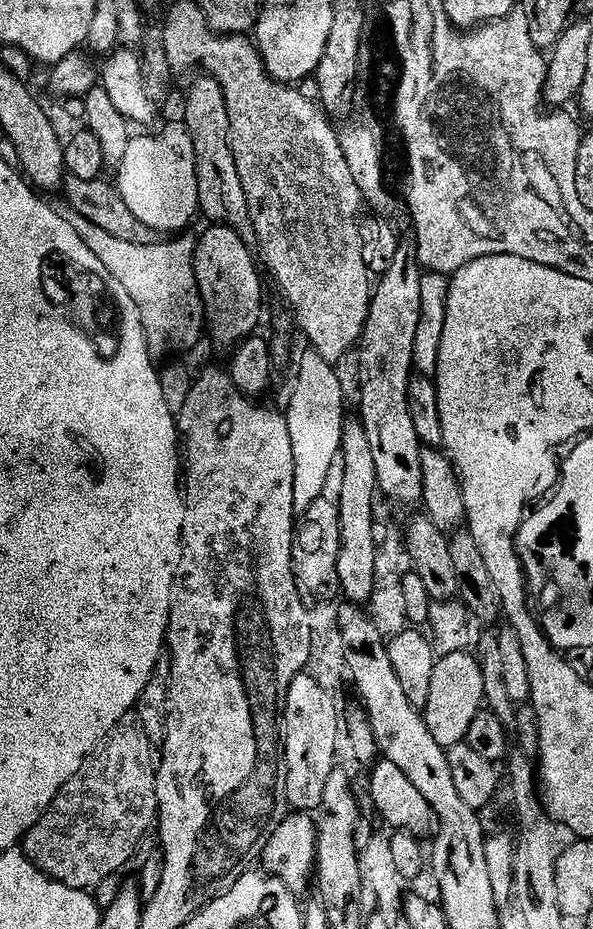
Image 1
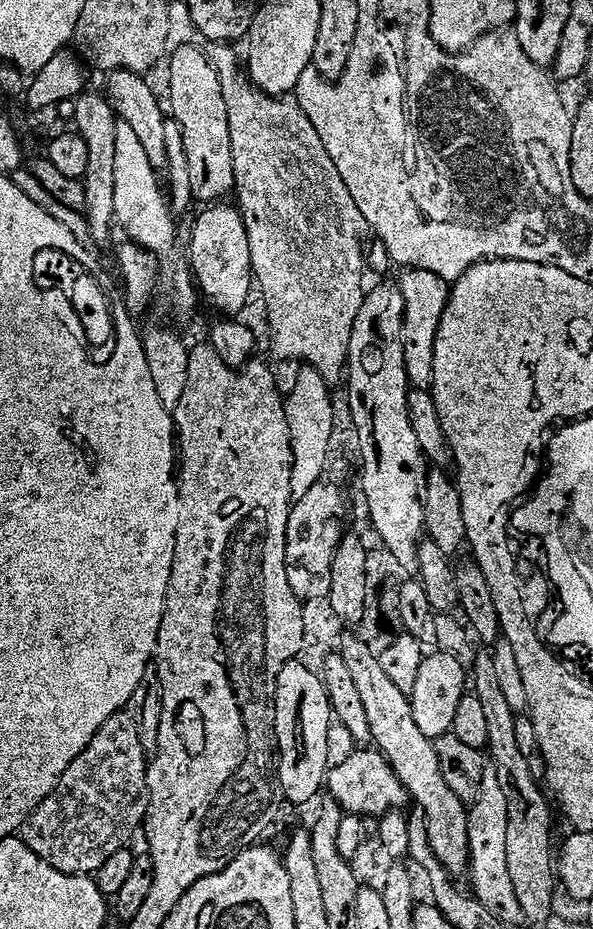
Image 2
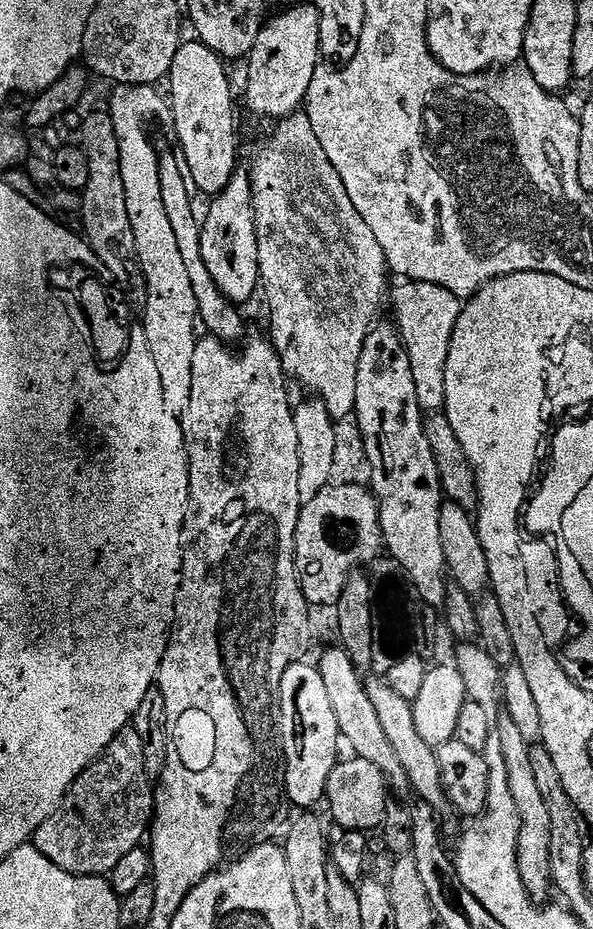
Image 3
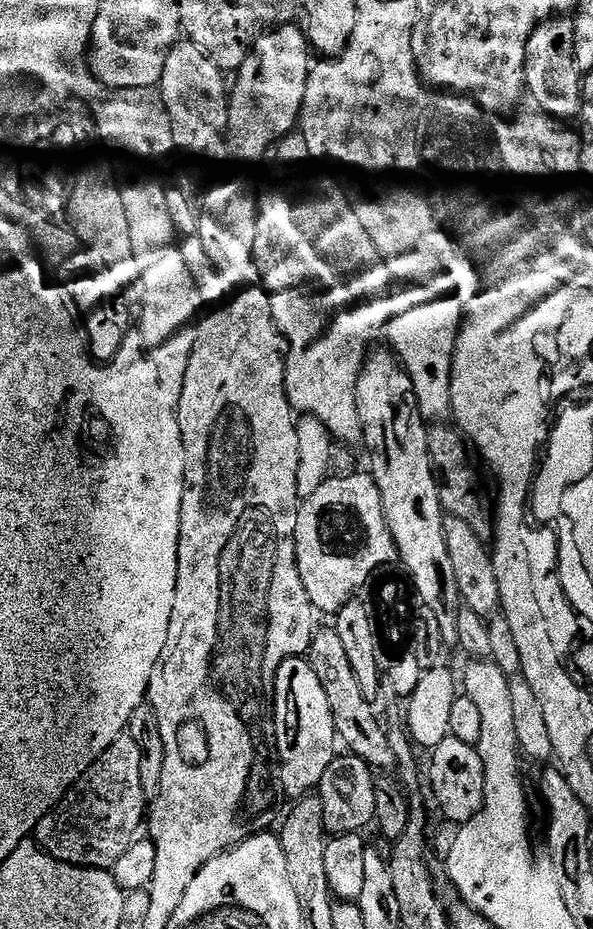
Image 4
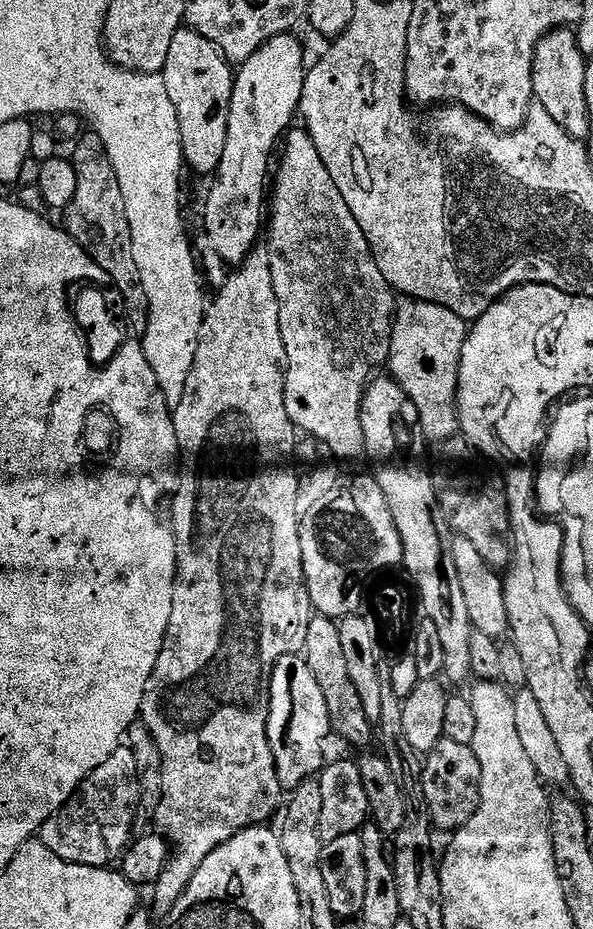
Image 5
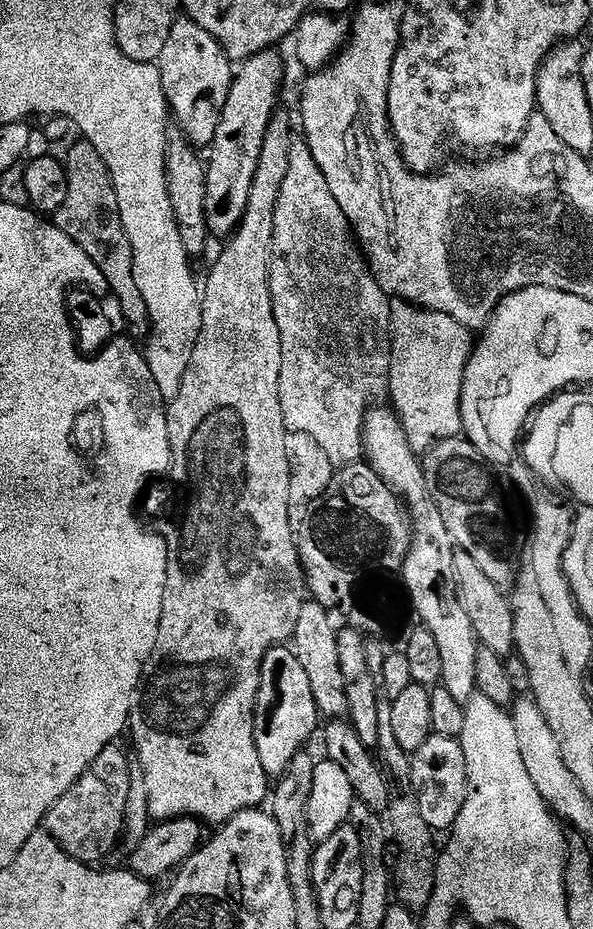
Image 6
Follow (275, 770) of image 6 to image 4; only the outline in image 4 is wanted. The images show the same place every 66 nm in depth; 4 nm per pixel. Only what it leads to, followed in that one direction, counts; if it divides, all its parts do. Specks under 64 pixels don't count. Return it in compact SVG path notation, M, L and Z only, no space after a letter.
M307 659L287 660L278 666L274 719L274 752L278 757L280 786L283 795L295 802L315 793L316 787L325 783L330 762L338 755L338 737L334 714L330 714L330 701L326 699L326 690L322 690L322 682L318 682L318 674L314 674Z

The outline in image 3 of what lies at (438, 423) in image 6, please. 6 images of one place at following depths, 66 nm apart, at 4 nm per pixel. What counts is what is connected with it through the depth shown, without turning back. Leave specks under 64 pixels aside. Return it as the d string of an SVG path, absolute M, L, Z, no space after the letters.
M404 282L401 285L396 292L396 324L400 327L398 336L402 341L403 351L408 353L410 371L414 374L414 390L418 390L416 401L425 413L436 414L444 406L444 367L452 331L460 317L462 300L456 297L457 293L453 289L437 284Z

